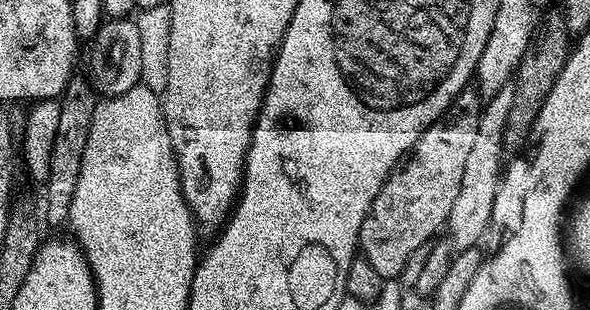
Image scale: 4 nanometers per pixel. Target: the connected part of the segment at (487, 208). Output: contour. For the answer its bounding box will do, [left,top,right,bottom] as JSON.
[447,86,512,248]

